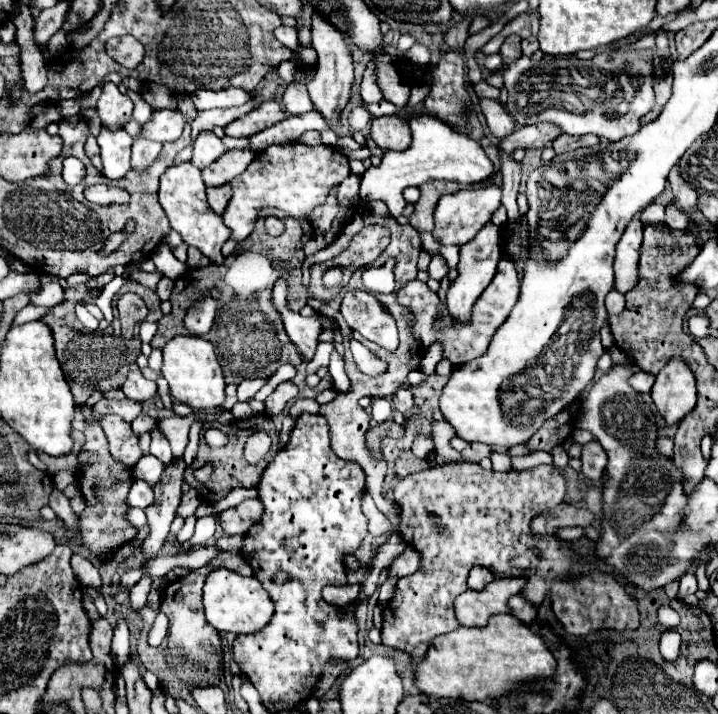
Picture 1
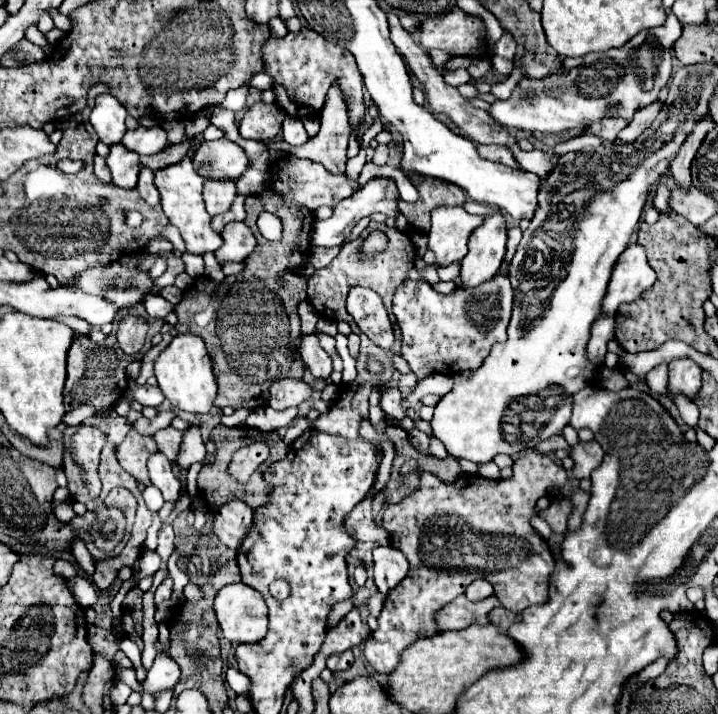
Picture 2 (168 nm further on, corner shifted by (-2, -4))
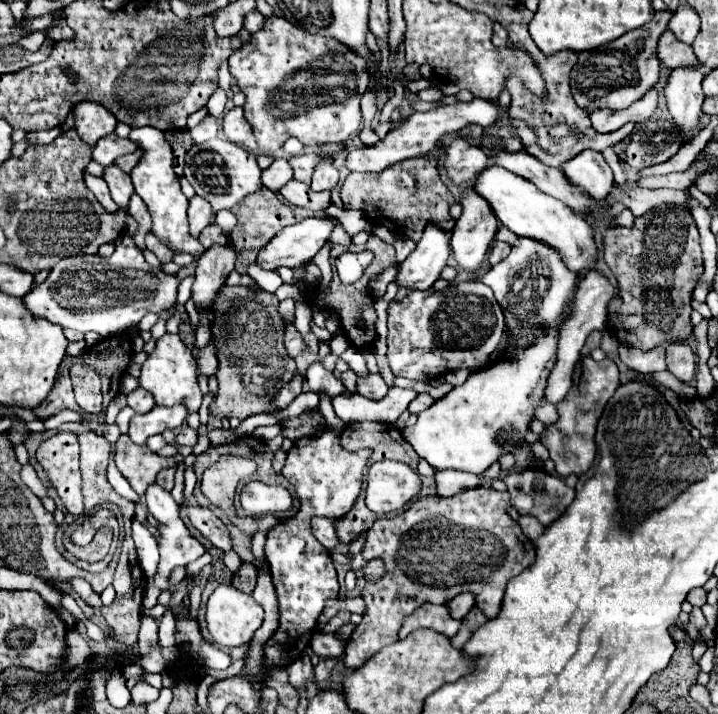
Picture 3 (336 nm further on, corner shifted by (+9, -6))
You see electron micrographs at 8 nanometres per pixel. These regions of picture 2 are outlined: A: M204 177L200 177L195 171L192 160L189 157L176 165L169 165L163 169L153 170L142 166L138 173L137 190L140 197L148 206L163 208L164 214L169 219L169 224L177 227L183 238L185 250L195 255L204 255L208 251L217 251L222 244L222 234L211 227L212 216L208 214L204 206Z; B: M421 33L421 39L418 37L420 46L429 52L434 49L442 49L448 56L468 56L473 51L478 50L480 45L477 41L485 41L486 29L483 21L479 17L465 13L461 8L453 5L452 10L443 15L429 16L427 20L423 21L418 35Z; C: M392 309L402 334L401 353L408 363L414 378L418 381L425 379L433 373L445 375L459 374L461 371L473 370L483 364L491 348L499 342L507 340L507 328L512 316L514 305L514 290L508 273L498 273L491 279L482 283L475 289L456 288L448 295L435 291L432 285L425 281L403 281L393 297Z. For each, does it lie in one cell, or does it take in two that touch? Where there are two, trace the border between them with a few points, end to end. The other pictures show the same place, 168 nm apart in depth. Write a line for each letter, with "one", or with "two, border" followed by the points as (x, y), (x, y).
A: two, border (154, 170), (153, 181), (159, 194), (160, 204)
B: one
C: one

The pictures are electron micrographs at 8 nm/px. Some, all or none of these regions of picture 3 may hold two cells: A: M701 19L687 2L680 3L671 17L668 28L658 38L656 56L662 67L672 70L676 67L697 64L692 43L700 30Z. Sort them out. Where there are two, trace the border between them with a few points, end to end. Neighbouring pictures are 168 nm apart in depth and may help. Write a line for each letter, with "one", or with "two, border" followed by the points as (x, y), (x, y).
A: two, border (668, 27), (678, 39), (690, 45)

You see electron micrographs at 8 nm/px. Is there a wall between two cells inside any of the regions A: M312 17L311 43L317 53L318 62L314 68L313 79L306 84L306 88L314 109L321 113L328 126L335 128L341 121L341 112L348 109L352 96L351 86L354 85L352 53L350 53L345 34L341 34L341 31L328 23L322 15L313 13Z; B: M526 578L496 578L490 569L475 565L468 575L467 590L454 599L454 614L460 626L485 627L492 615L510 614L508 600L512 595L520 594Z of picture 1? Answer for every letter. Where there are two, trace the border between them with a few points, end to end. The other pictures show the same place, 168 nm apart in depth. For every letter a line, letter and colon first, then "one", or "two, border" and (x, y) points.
A: one
B: two, border (495, 577), (481, 590), (467, 589)

